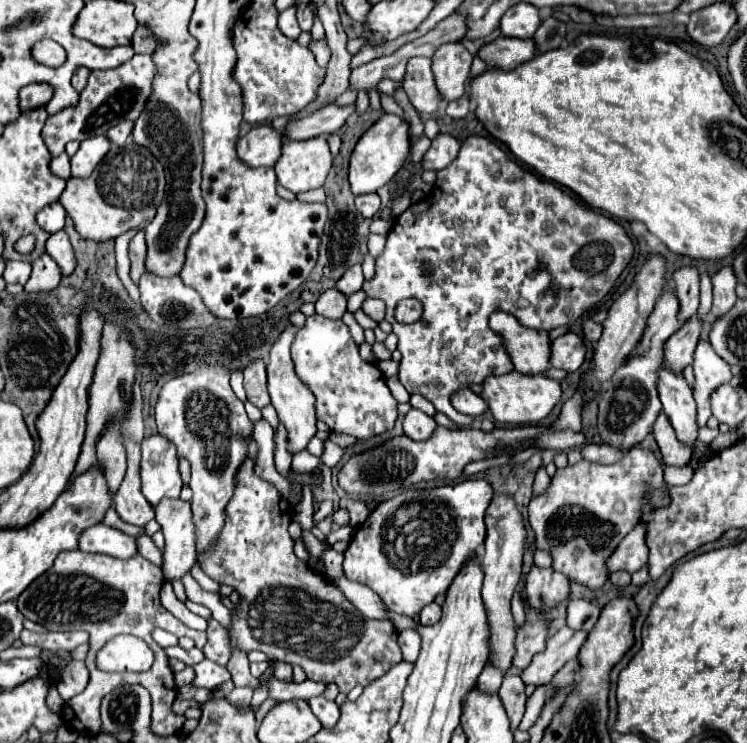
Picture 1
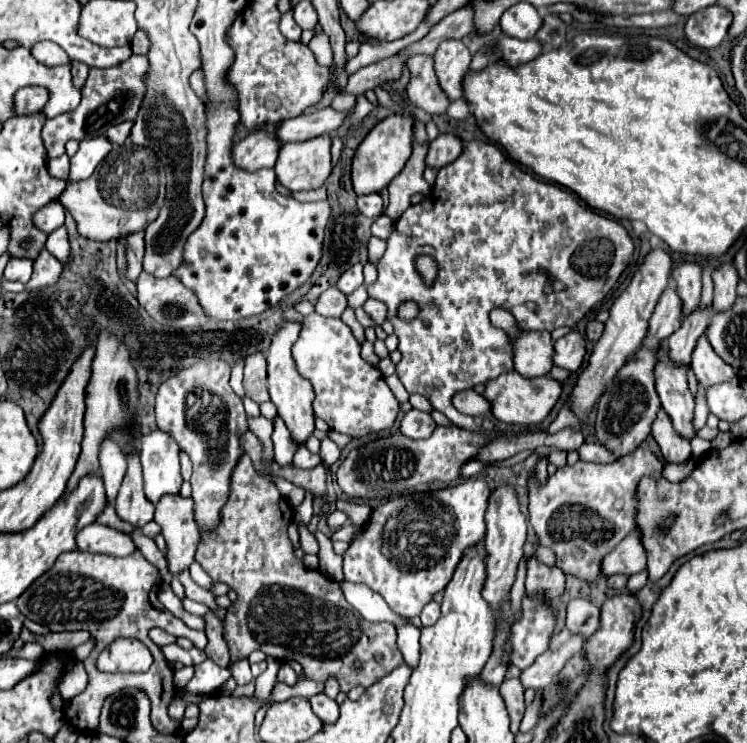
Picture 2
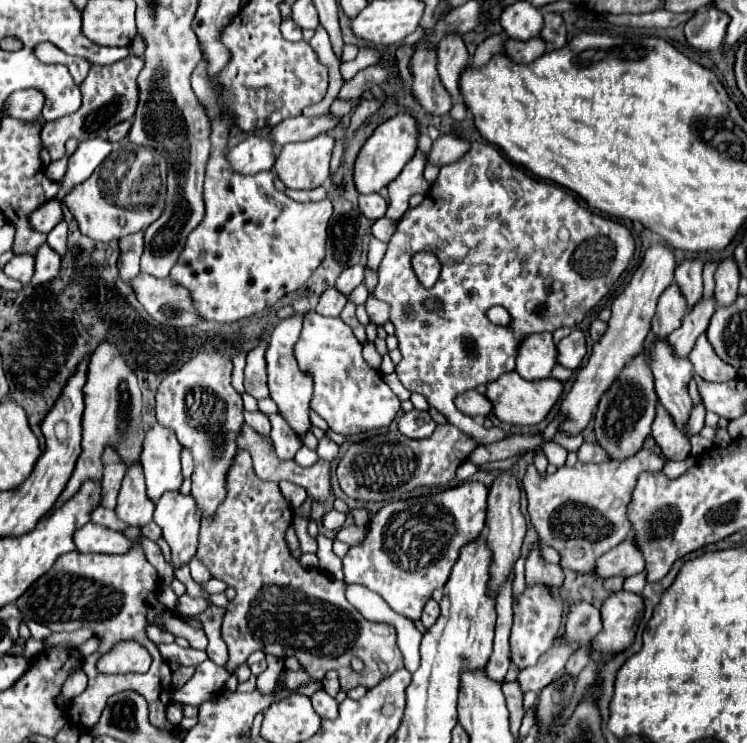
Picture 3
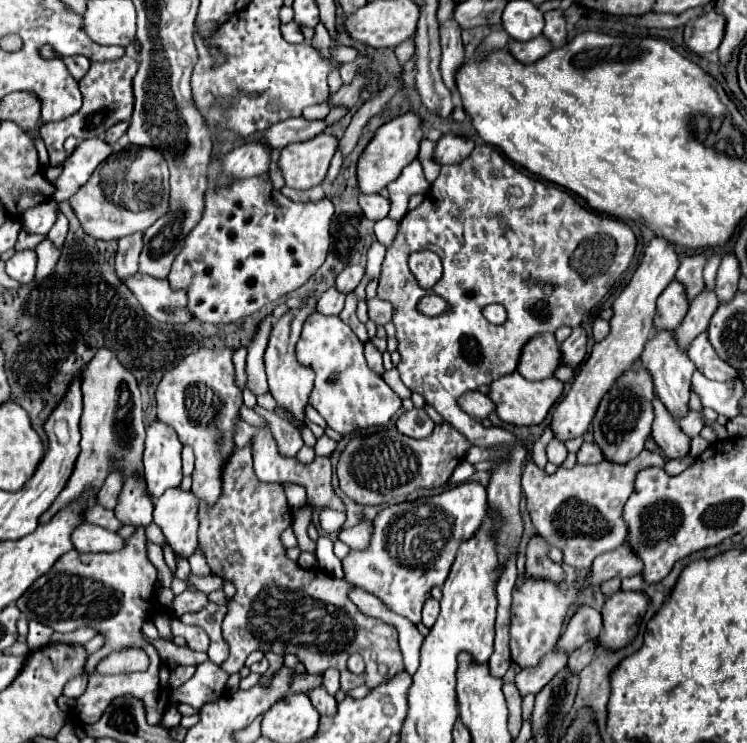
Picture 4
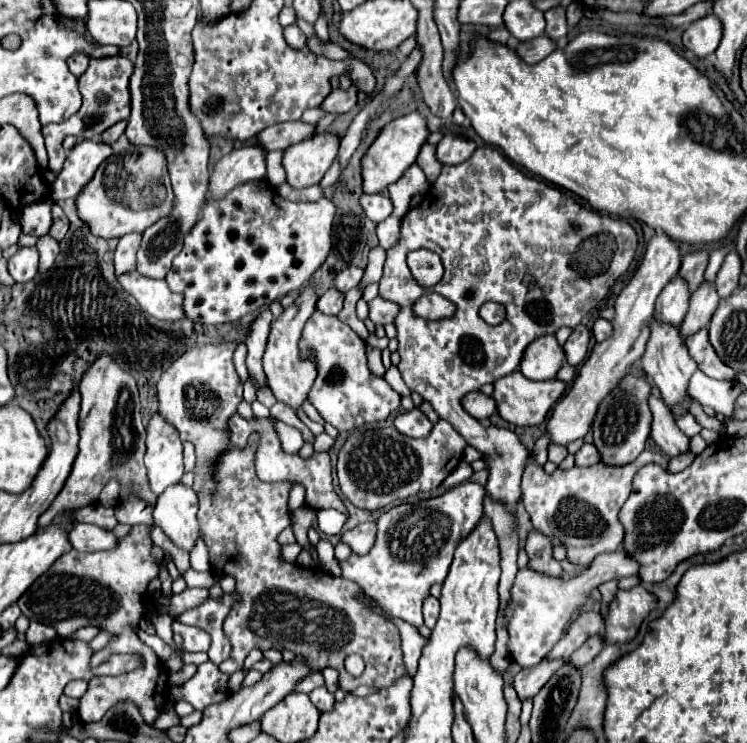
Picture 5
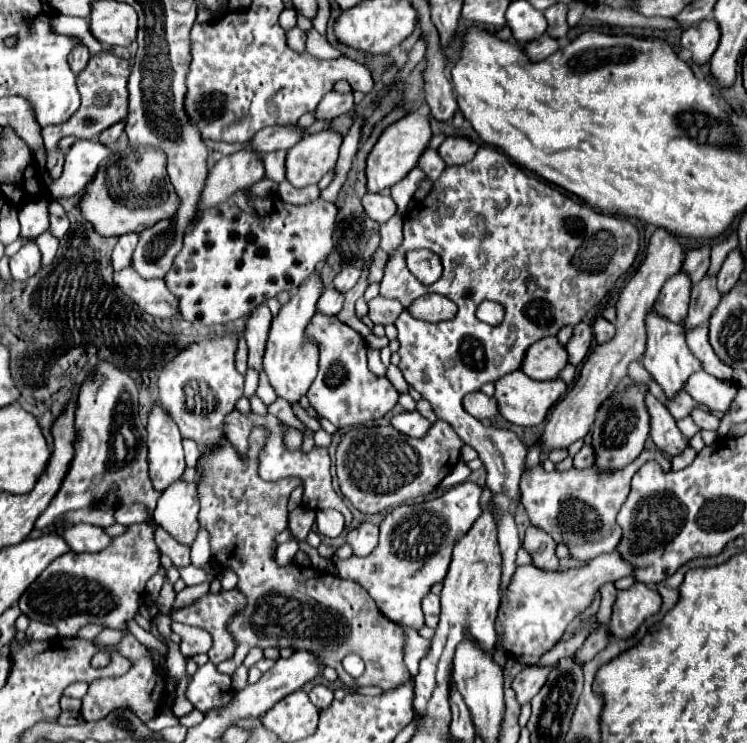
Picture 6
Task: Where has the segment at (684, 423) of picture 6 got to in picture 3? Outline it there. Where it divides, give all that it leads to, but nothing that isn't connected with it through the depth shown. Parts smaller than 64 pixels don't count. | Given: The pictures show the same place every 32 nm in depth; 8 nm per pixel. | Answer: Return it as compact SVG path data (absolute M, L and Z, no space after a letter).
M700 402L700 404L694 406L694 410L692 410L692 416L690 416L690 420L688 420L688 430L690 430L692 434L698 434L698 432L704 428L704 418L706 418L706 408L704 408L704 404Z

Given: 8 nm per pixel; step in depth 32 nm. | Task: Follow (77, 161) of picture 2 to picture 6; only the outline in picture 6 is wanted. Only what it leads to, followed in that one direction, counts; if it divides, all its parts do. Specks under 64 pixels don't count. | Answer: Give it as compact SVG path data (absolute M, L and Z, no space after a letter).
M78 140L66 154L64 172L58 180L52 182L52 198L70 198L76 196L84 186L94 178L98 166L110 156L110 148L96 140Z

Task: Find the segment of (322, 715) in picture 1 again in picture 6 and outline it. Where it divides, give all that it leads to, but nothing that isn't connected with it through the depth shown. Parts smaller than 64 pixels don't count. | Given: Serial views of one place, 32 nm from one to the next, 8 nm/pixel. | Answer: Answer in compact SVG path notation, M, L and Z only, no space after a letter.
M316 686L316 688L312 688L312 692L310 692L310 700L312 700L312 704L314 704L318 710L326 710L326 708L330 708L330 704L332 704L332 700L334 700L334 694L332 694L332 690L326 688L326 686Z

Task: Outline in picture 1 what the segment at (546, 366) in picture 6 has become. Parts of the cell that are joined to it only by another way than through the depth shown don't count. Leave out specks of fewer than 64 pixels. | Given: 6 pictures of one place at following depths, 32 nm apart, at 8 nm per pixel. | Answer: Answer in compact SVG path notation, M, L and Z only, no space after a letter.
M494 312L490 328L502 336L506 354L522 374L542 374L548 368L548 332L524 328L512 314Z

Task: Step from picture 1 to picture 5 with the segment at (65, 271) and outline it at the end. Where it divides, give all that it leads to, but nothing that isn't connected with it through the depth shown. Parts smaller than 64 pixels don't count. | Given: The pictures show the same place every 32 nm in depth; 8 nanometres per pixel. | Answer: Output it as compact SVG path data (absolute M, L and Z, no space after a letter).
M56 204L56 208L52 208L54 210L54 224L52 224L52 228L50 228L50 236L56 240L56 242L62 242L64 240L64 236L66 236L66 232L68 232L68 218L64 216L64 212L60 210L60 206Z

